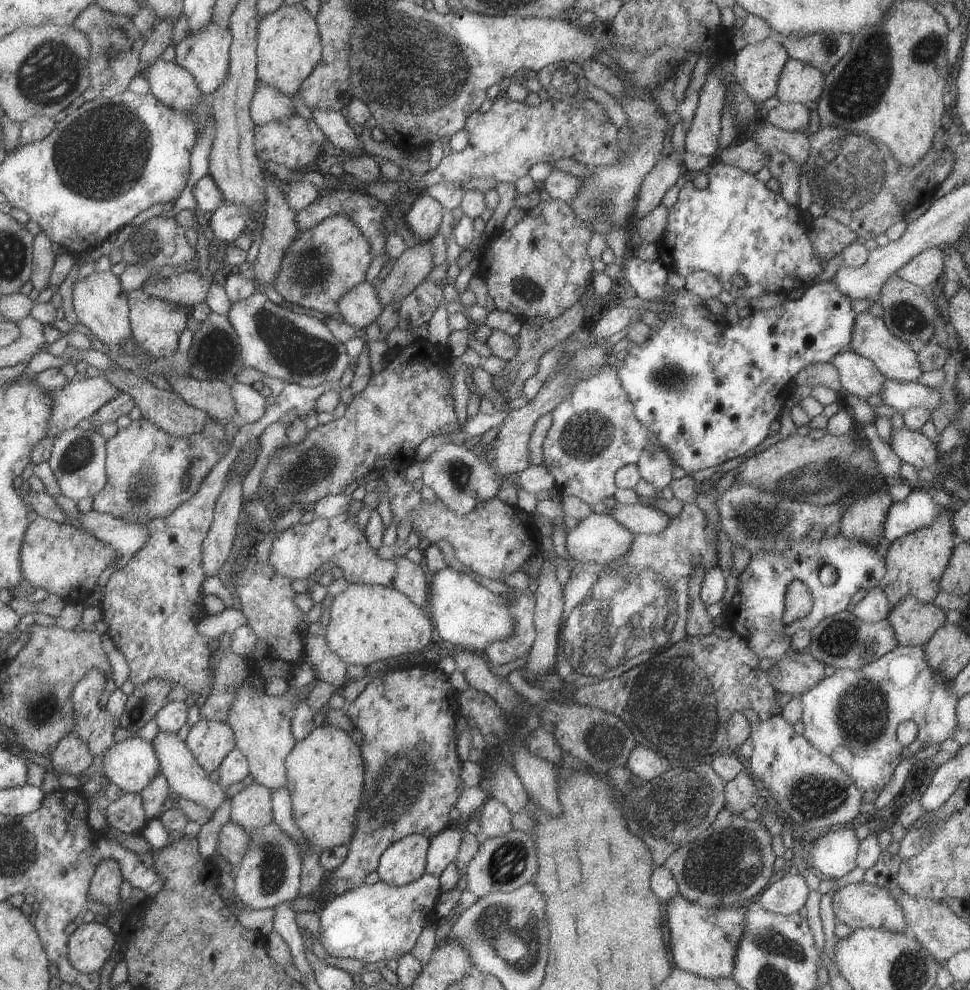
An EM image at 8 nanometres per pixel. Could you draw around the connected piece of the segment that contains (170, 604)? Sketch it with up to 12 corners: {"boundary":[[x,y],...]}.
{"boundary":[[287,384],[188,502],[148,522],[100,608],[135,686],[212,690],[202,540],[230,466],[323,392]]}

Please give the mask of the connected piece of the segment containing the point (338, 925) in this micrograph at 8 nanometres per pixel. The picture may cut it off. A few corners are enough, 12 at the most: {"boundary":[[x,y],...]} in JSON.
{"boundary":[[440,876],[380,880],[320,909],[321,952],[374,967],[435,922]]}

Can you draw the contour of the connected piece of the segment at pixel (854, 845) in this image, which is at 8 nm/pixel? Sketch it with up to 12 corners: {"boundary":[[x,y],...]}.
{"boundary":[[830,829],[805,850],[821,877],[839,880],[856,868],[854,829]]}

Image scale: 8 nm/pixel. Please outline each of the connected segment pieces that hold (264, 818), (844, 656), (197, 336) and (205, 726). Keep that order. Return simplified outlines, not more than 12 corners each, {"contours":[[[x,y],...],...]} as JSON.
{"contours":[[[254,781],[231,798],[247,831],[273,821],[272,791]],[[844,610],[811,630],[809,653],[858,670],[899,642],[887,619]],[[211,312],[193,334],[190,375],[231,385],[245,368],[235,328]],[[200,718],[185,742],[210,774],[235,749],[232,727]]]}

